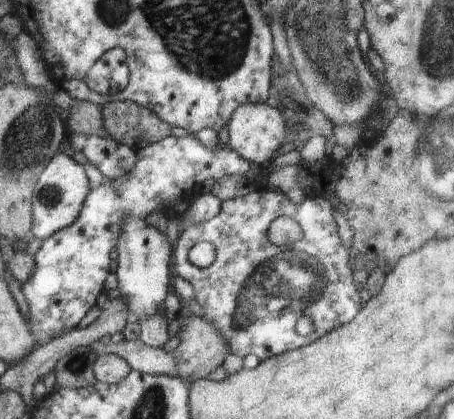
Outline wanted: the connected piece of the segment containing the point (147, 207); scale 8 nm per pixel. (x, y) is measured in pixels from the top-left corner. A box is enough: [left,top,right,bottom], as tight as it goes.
[20,133,250,345]

